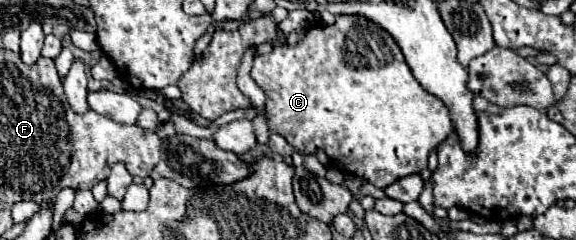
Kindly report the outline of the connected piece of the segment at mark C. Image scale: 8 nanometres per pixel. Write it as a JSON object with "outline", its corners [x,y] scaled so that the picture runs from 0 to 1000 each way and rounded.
{"outline":[[[587,67],[583,75],[583,100],[576,108],[542,108],[528,167],[521,167],[514,192],[483,192],[476,200],[469,225],[458,225],[458,233],[444,233],[441,242],[441,275],[438,275],[438,300],[434,317],[441,325],[441,342],[458,375],[462,392],[462,467],[465,467],[465,525],[469,525],[469,550],[479,550],[486,567],[497,575],[500,600],[507,600],[521,642],[549,642],[549,625],[563,625],[566,650],[573,658],[576,692],[587,700],[590,717],[604,717],[604,725],[618,725],[618,733],[632,733],[642,767],[656,775],[656,783],[670,783],[677,775],[684,750],[694,750],[701,733],[712,733],[712,725],[729,725],[736,700],[740,700],[740,667],[743,667],[743,642],[764,600],[774,583],[774,567],[781,550],[788,550],[788,517],[781,500],[781,475],[778,475],[778,450],[771,442],[771,425],[764,408],[757,408],[753,392],[740,383],[726,342],[722,325],[715,317],[691,183],[684,175],[684,158],[663,125],[660,108],[653,108],[649,92],[635,83],[635,75],[625,75],[625,67]]]}

